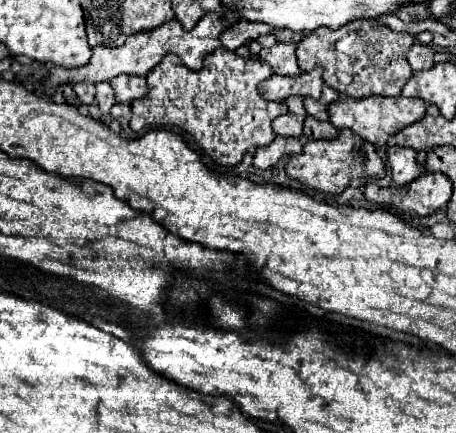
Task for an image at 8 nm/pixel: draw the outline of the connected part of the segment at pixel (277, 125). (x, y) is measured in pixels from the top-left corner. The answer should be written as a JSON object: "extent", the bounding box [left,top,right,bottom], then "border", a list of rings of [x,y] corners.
{"extent":[272,97,306,139],"border":[[[288,97],[288,113],[280,115],[272,121],[272,129],[276,135],[286,135],[286,137],[298,137],[302,139],[302,123],[306,119],[306,109],[304,109],[304,99],[302,97]]]}

